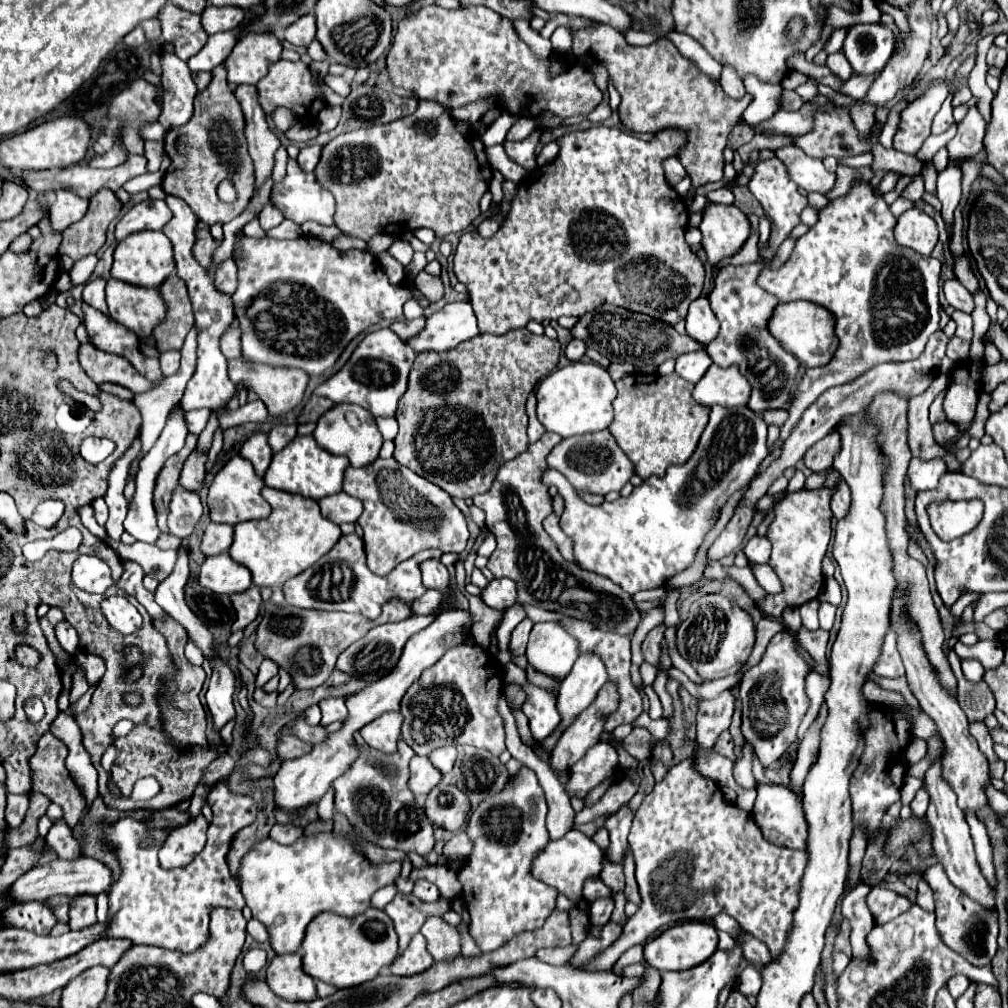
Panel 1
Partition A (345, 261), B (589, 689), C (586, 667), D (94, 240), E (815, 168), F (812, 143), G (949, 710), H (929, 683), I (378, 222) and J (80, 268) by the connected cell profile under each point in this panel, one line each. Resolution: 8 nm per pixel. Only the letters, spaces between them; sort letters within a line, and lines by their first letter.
A
B C
D
E
F
G H
I
J

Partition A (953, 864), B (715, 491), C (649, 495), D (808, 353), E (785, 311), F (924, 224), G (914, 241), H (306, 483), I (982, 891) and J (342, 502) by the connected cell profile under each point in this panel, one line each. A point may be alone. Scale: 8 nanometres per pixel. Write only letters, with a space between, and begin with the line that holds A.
A I
B C
D E
F G
H
J

